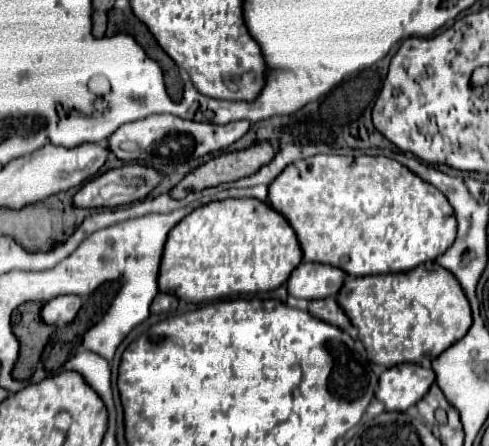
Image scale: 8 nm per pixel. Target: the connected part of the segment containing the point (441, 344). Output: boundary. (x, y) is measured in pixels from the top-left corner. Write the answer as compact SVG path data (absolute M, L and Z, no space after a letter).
M424 262L400 274L352 276L344 282L338 302L358 328L368 360L384 368L436 358L464 338L472 326L472 310L464 290L454 274L438 262Z

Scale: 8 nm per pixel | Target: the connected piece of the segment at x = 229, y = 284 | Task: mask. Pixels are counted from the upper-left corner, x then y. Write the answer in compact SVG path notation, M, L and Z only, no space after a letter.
M256 198L210 202L188 214L168 234L158 286L186 302L202 302L232 292L268 292L282 286L302 262L302 248L290 222Z

